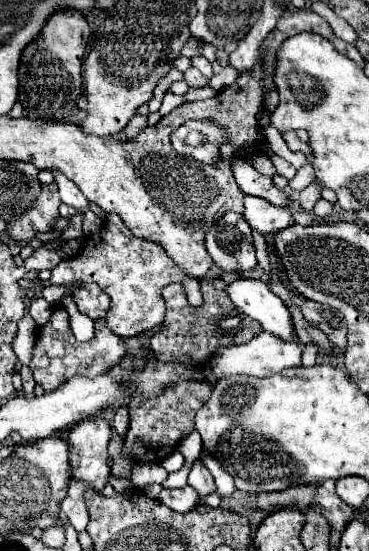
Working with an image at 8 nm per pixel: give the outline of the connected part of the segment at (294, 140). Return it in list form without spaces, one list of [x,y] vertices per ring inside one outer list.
[[[287,131],[287,133],[283,133],[283,139],[291,151],[303,151],[307,155],[307,161],[309,163],[313,161],[313,153],[311,153],[311,147],[307,145],[307,133],[305,131]]]

